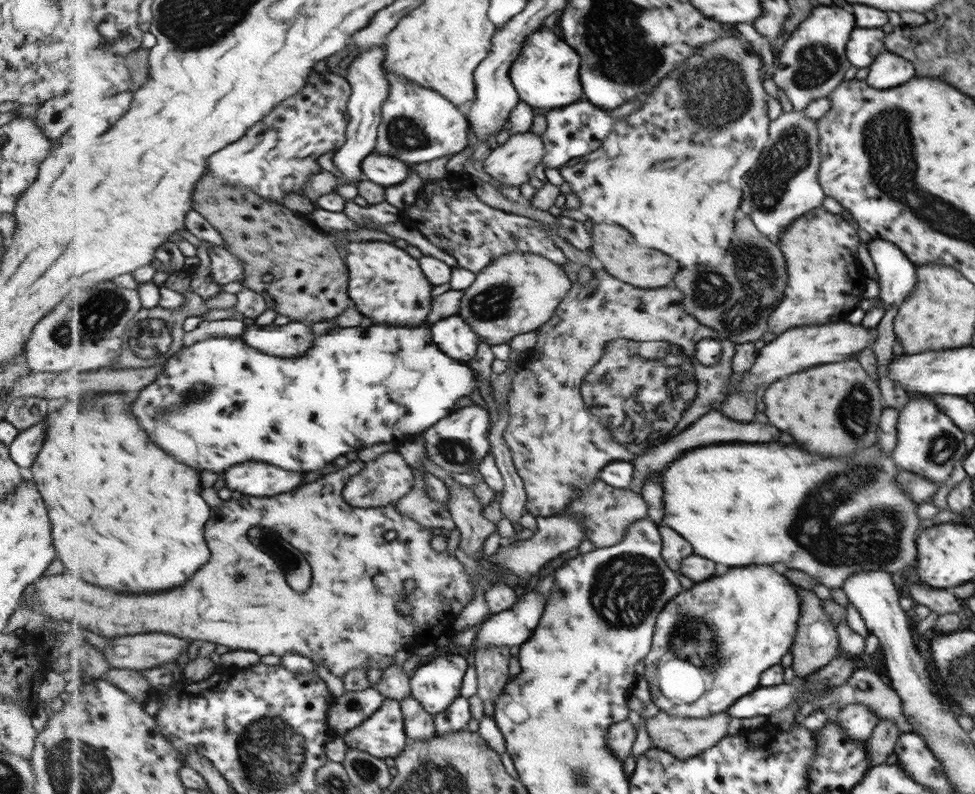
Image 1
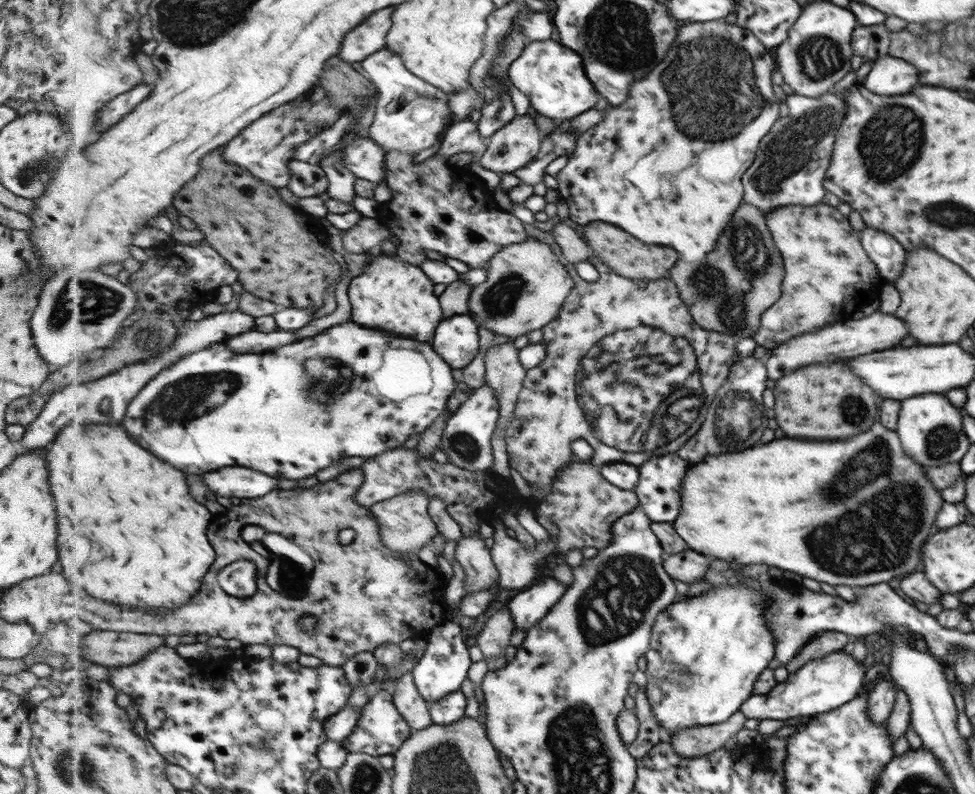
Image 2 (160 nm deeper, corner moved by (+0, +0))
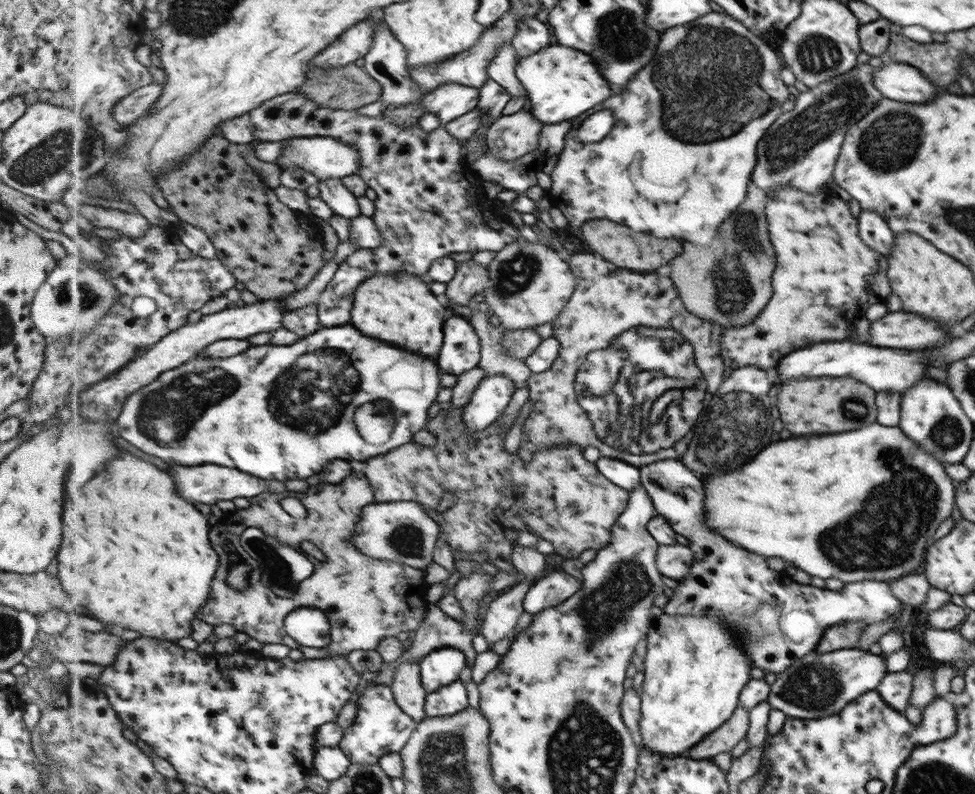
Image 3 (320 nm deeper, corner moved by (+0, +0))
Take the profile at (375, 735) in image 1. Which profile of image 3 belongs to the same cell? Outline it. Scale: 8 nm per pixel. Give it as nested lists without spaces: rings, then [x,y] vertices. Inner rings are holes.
[[[365,686],[357,691],[357,719],[353,726],[345,731],[339,749],[353,764],[378,765],[383,756],[401,753],[417,729],[418,724],[410,715],[405,714],[395,702],[391,686]]]

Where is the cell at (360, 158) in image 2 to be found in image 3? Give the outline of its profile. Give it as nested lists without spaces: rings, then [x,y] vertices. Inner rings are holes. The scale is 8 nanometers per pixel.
[[[293,137],[284,146],[279,160],[285,167],[304,168],[321,181],[359,174],[360,169],[359,151],[331,137]]]

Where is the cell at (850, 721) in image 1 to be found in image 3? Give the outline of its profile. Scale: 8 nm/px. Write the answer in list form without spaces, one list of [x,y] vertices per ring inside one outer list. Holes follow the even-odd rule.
[[[907,671],[886,673],[874,690],[887,706],[902,712],[907,706],[907,699],[909,699],[912,677]]]

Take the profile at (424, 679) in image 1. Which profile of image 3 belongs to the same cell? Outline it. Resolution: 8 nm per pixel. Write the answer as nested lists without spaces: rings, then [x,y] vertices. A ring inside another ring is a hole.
[[[444,646],[424,656],[422,666],[422,683],[428,694],[453,684],[460,678],[466,667],[465,654],[461,649]]]

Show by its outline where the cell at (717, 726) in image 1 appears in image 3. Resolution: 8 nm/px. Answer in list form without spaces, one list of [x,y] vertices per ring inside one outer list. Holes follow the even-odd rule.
[[[741,708],[735,709],[734,717],[721,726],[715,733],[708,734],[706,740],[701,741],[689,751],[691,759],[714,759],[719,754],[732,751],[735,744],[749,732],[749,716]]]

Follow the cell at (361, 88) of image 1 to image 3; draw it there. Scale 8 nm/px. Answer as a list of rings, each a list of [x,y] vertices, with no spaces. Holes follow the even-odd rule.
[[[329,179],[319,182],[320,197],[333,209],[335,215],[343,218],[357,218],[361,215],[357,195],[353,194],[342,179]]]

